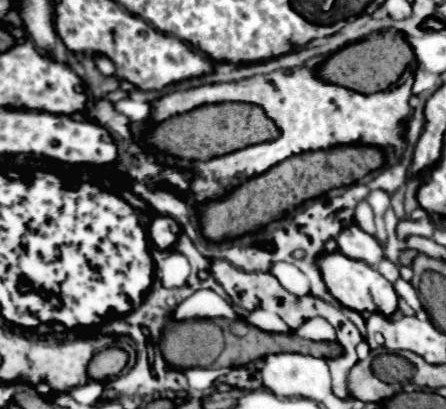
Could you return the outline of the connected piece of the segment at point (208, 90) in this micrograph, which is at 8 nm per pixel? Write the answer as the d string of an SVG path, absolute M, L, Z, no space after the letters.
M310 67L280 69L270 75L254 75L238 83L202 85L202 87L162 95L160 99L152 103L150 123L160 123L168 117L192 111L200 105L226 103L226 101L258 105L264 109L266 117L274 121L280 135L272 141L256 143L222 157L214 157L210 161L186 163L186 161L174 159L172 163L166 163L180 171L192 173L190 191L194 197L210 197L210 195L218 195L224 189L230 189L236 181L244 181L248 177L260 175L268 171L272 165L288 159L290 155L304 153L306 149L330 149L330 145L368 145L368 147L380 149L384 155L384 167L390 167L392 163L396 163L396 153L400 155L406 147L404 119L410 113L408 101L412 97L412 81L414 77L386 91L362 95L332 83L324 83Z

